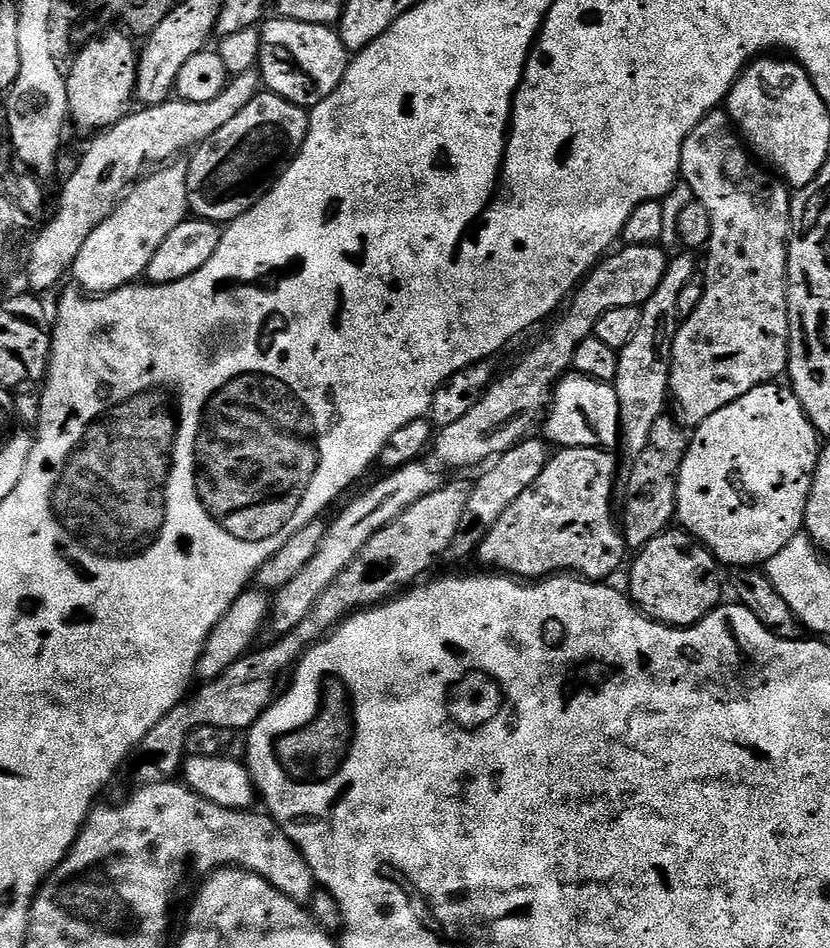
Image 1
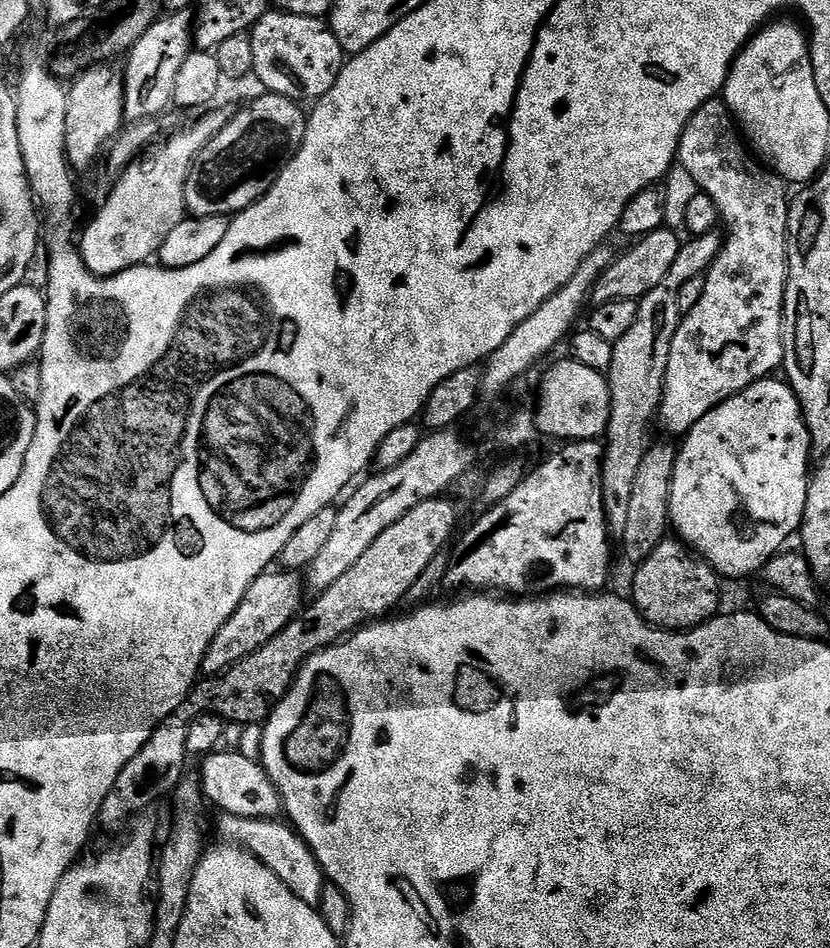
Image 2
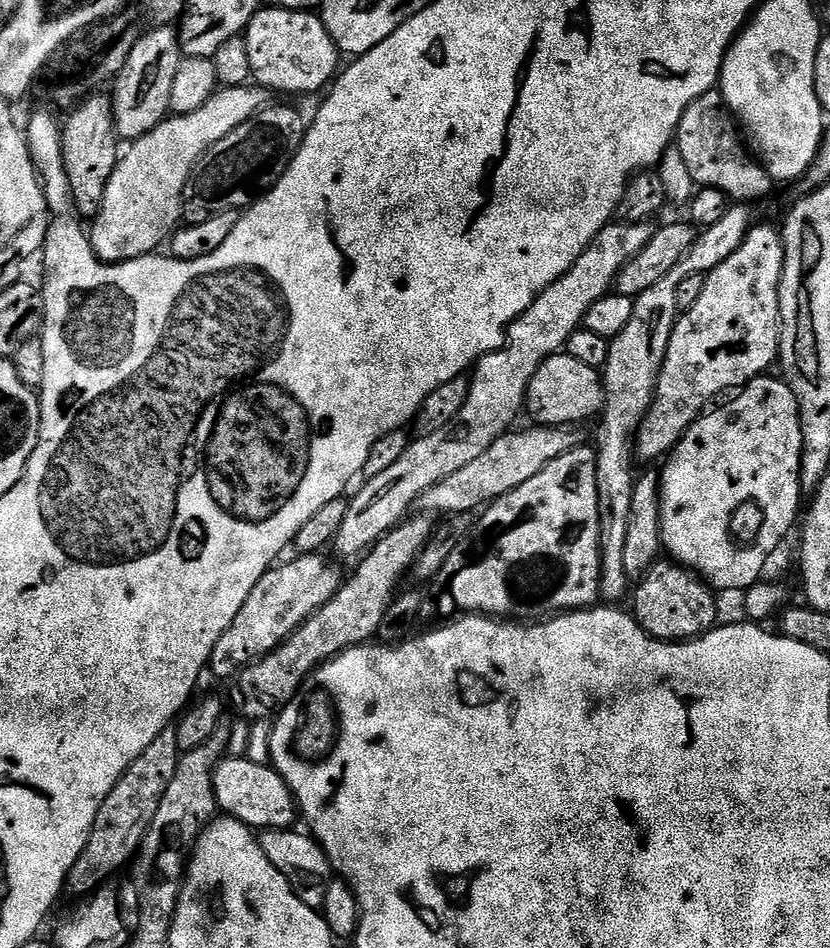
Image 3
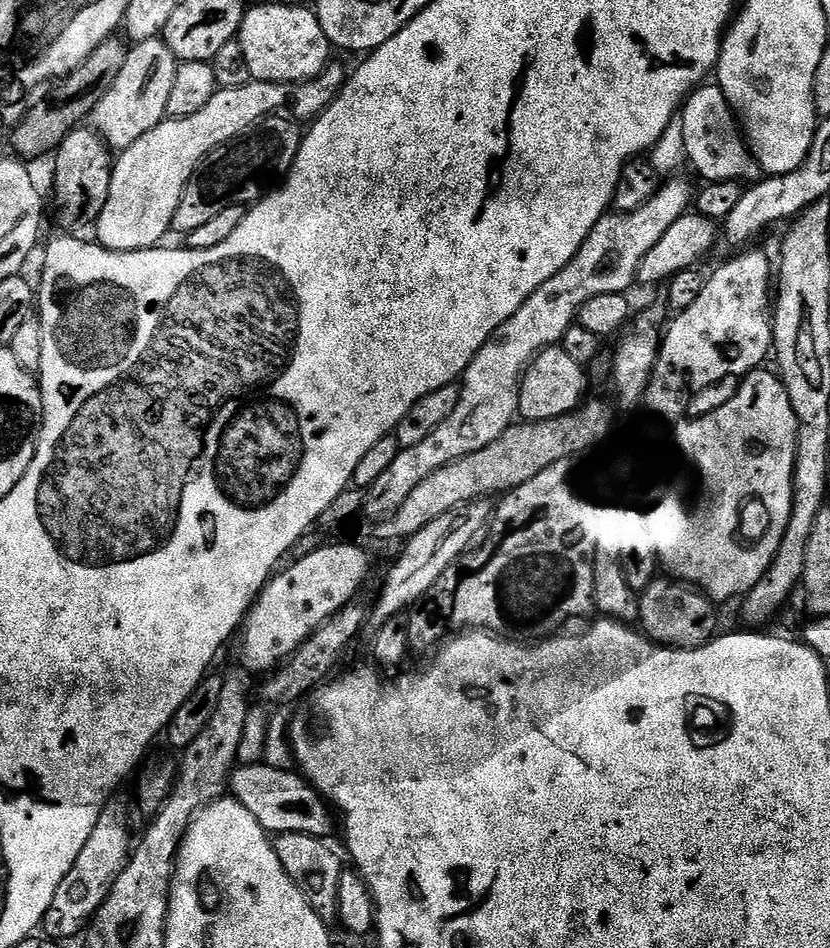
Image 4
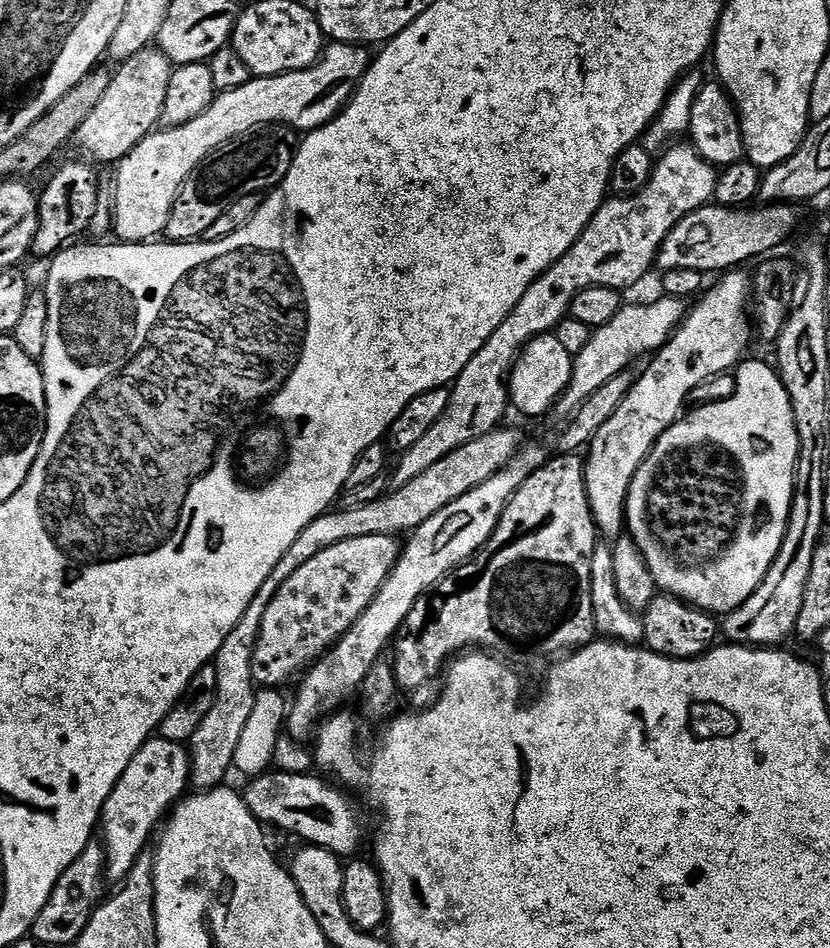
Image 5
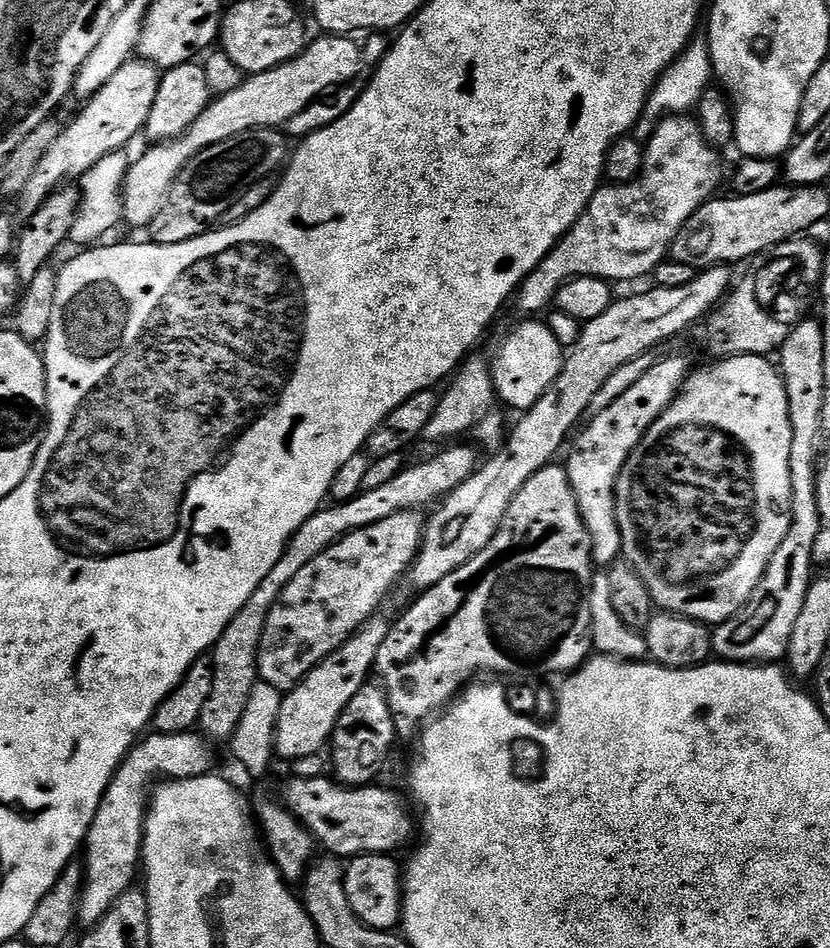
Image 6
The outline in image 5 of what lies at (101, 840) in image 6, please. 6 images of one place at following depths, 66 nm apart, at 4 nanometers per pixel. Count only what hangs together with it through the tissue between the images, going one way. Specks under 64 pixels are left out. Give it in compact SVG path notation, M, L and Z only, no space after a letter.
M158 734L147 740L142 750L138 750L138 754L130 758L130 766L126 766L110 798L106 798L102 813L106 876L109 881L122 882L127 878L136 859L149 847L148 839L151 838L152 831L154 836L174 802L179 801L189 791L191 781L192 757L189 749Z

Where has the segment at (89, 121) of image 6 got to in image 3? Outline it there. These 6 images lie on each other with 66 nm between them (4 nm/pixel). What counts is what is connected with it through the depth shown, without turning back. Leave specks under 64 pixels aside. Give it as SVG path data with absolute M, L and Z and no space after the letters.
M156 26L153 32L145 31L140 41L130 50L126 66L114 81L112 117L116 119L116 135L121 141L131 142L154 130L170 112L170 89L174 86L174 74L182 59L180 37L172 26Z

